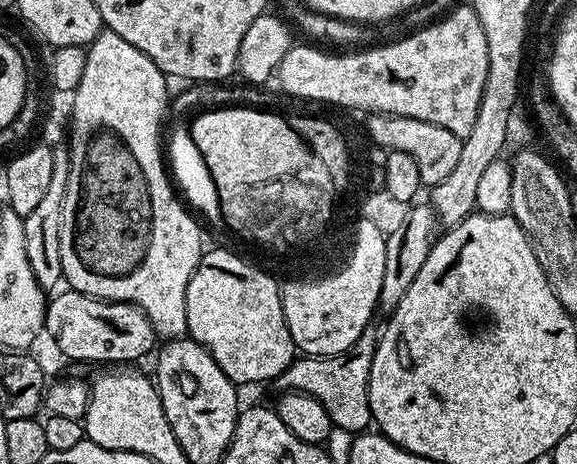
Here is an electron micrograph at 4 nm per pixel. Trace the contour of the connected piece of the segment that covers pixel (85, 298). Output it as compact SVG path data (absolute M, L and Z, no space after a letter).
M58 291L58 296L48 301L44 331L47 336L49 332L50 338L67 359L129 362L125 360L137 360L154 351L159 337L141 308L114 300L100 300L82 292L64 291Z

